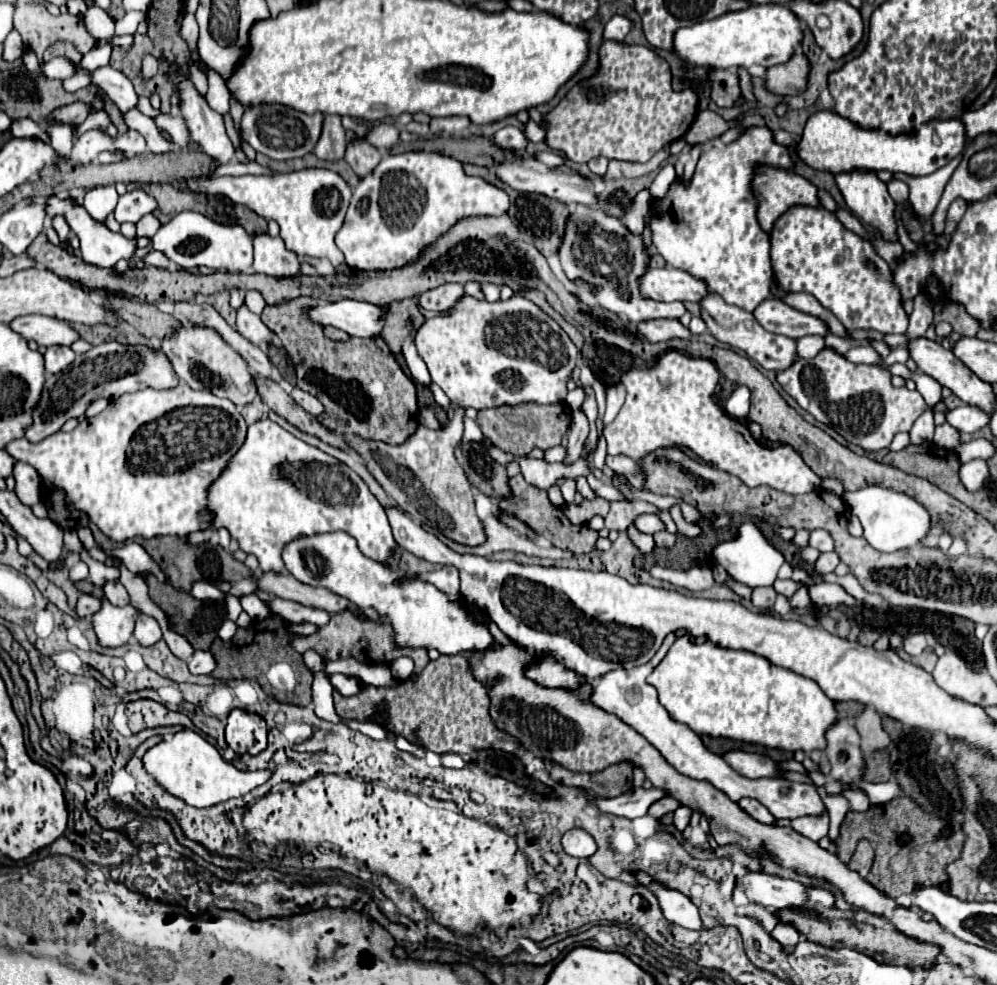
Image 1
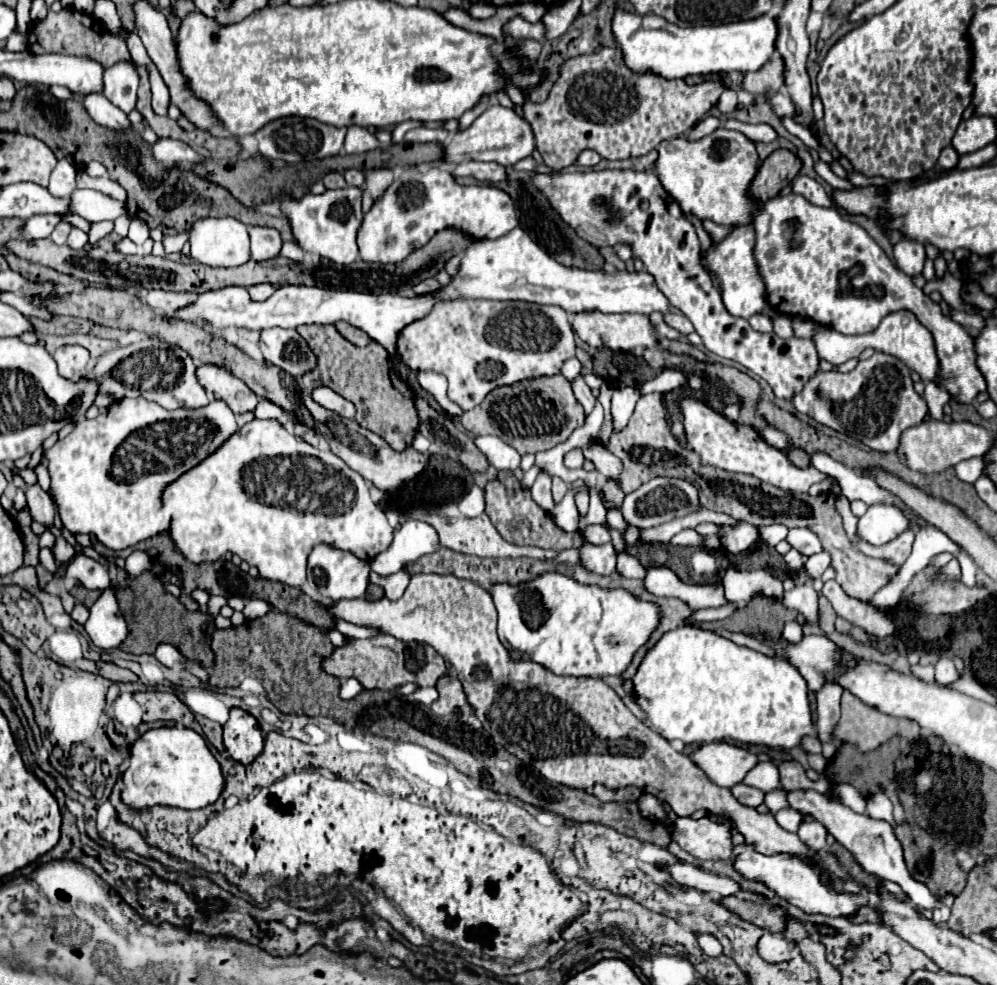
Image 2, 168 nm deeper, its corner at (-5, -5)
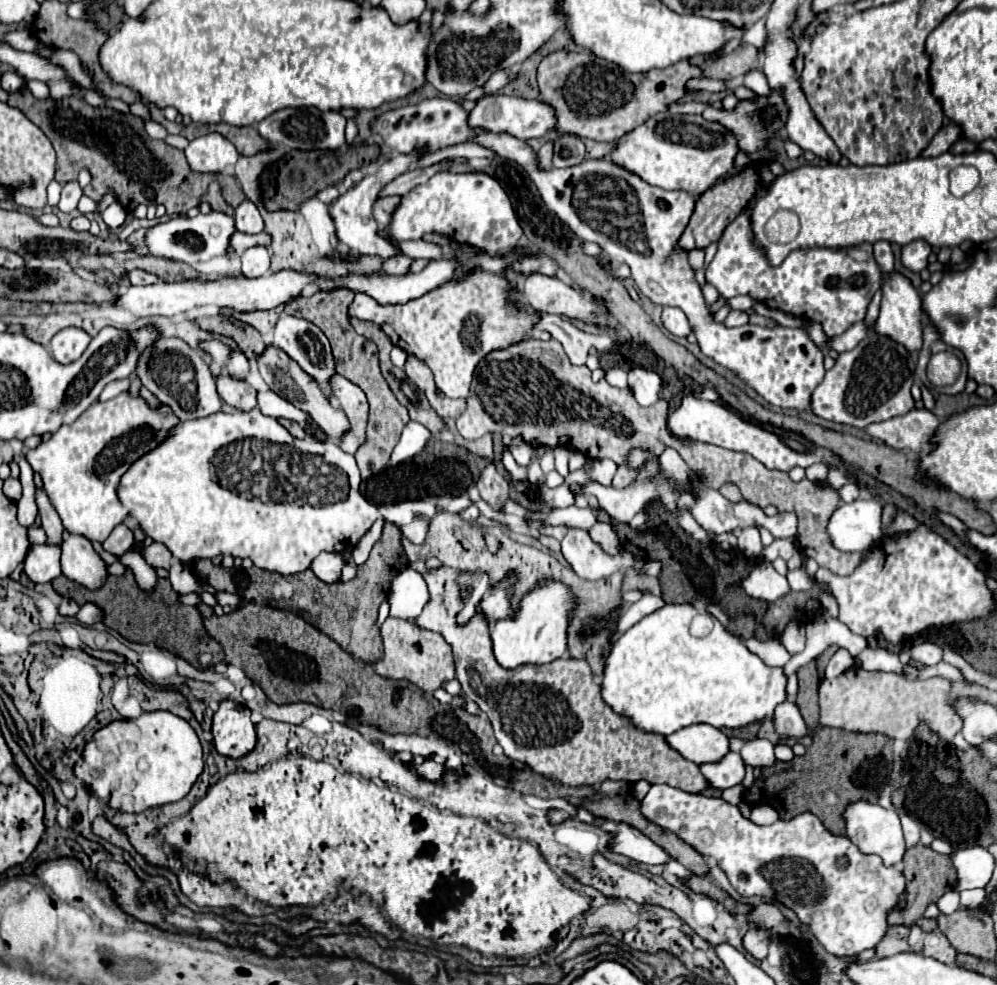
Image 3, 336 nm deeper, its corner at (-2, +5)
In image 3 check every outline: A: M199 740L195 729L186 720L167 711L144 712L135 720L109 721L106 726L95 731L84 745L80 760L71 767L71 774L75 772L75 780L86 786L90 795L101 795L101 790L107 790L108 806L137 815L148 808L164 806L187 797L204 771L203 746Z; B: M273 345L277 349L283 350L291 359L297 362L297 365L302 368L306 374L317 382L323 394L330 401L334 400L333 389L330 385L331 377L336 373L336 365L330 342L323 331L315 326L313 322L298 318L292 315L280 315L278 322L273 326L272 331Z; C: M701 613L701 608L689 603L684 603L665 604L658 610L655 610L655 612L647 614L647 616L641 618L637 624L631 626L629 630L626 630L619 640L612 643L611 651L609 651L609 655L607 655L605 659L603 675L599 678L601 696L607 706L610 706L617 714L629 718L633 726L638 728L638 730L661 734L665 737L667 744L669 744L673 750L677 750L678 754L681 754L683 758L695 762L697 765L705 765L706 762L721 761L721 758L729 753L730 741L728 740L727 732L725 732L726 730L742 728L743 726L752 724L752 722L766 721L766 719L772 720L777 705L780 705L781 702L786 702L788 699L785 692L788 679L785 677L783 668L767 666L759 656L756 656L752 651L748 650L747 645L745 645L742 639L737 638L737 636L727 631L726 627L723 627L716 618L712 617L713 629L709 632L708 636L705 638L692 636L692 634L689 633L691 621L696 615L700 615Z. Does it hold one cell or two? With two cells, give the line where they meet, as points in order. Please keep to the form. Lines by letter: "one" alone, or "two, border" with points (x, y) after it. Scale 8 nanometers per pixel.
A: one
B: one
C: two, border (725, 730), (708, 723), (697, 722), (685, 725), (664, 736)

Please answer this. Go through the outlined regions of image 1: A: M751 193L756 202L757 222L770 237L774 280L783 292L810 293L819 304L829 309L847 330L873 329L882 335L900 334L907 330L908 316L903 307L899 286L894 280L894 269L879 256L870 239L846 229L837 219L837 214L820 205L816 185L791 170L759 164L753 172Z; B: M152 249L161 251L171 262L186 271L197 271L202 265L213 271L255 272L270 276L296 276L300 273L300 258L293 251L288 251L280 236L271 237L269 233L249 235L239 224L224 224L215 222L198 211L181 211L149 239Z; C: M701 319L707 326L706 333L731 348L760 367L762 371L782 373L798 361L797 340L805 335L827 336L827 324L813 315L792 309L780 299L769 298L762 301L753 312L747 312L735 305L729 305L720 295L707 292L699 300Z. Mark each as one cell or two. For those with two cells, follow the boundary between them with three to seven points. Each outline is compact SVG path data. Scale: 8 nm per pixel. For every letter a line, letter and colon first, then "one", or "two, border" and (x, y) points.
A: two, border (819, 205), (792, 204), (771, 224), (769, 234)
B: two, border (253, 236), (251, 239), (253, 250), (252, 271)
C: two, border (753, 312), (754, 318), (768, 330), (779, 332), (796, 340)

